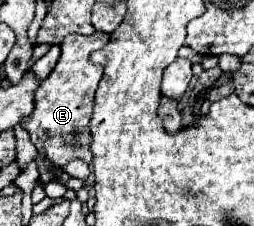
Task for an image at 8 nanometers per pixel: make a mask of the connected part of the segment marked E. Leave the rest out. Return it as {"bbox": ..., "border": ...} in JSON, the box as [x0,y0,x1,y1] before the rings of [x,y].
{"bbox":[20,31,108,169],"border":[[[96,31],[88,37],[84,35],[68,35],[60,43],[62,55],[40,87],[34,93],[34,111],[20,121],[20,125],[30,133],[32,143],[36,145],[38,153],[46,159],[48,167],[64,169],[70,161],[82,159],[86,163],[92,161],[90,143],[90,115],[94,105],[94,91],[102,77],[102,67],[90,63],[90,53],[102,49],[108,41],[108,33]]]}

